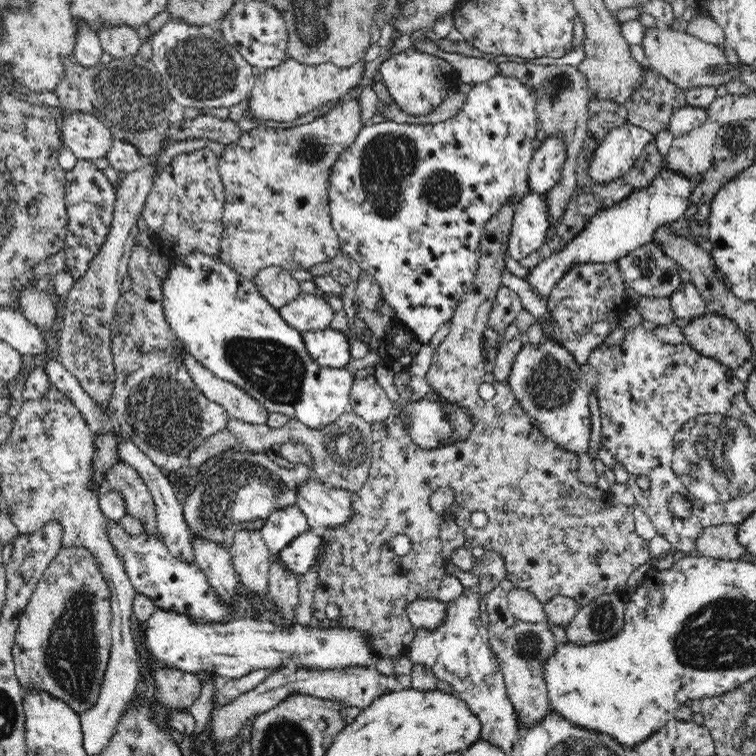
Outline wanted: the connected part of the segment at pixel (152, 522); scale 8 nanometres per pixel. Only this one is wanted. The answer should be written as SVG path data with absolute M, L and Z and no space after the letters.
M120 462L106 470L104 480L105 486L118 491L120 499L124 501L125 515L141 520L144 528L142 534L156 537L164 544L164 535L158 531L158 523L156 523L157 506L138 471Z

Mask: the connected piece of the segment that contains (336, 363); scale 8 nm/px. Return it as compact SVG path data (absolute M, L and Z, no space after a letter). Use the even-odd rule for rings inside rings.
M330 328L309 331L302 333L302 342L314 362L324 368L342 370L350 362L350 341L342 332Z

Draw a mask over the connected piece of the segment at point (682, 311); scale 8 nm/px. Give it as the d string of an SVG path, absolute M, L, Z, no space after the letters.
M692 282L682 283L681 287L669 296L669 299L675 316L682 320L692 322L695 318L708 314L704 299Z

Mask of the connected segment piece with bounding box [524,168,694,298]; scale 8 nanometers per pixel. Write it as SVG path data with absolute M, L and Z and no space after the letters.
M663 168L658 178L648 188L632 193L628 198L610 208L599 209L589 218L584 230L577 237L574 237L560 252L545 258L538 263L538 266L528 269L524 279L528 281L532 289L547 298L560 282L562 274L574 262L614 262L632 250L640 248L642 244L650 242L656 228L671 224L682 217L693 190L694 181Z

